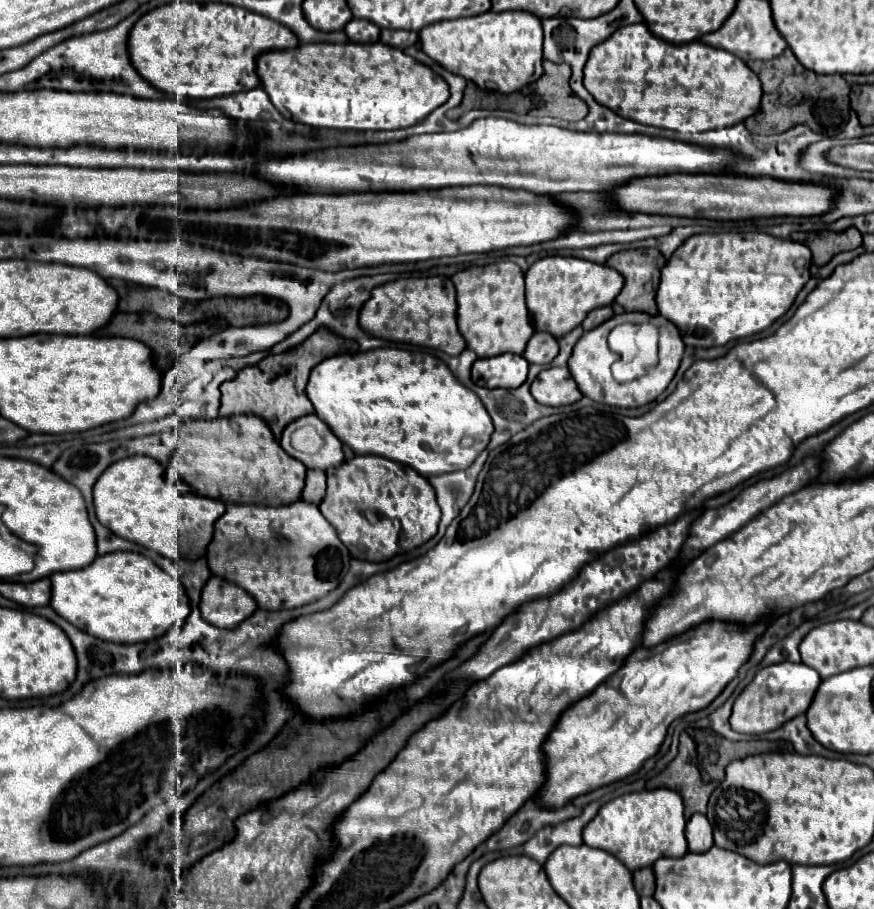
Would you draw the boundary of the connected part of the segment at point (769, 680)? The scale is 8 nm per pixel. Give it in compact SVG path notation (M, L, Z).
M779 662L779 664L767 666L759 670L751 680L751 684L737 696L733 704L733 714L729 720L731 728L743 734L765 734L765 732L777 730L787 720L807 712L819 684L821 684L819 674L813 668L807 668L805 664Z

